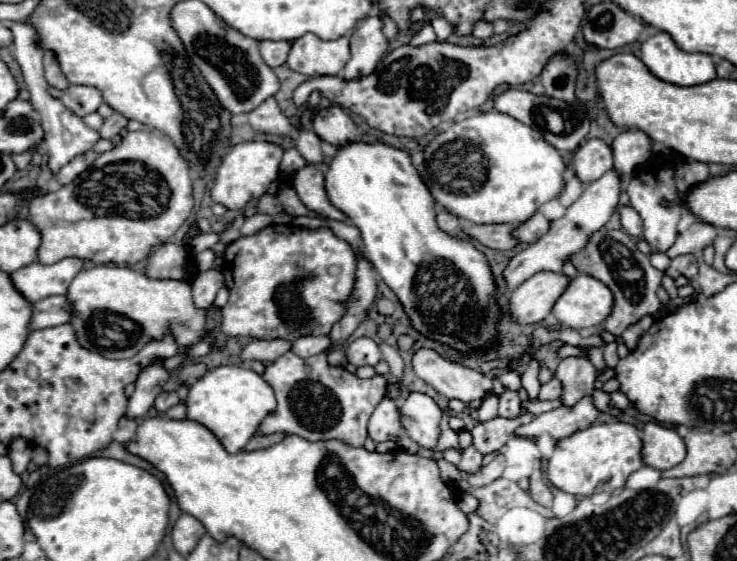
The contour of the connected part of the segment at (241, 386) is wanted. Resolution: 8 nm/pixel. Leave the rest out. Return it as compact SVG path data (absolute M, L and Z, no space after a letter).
M225 365L225 367L217 367L217 369L207 371L203 379L195 381L191 385L191 389L189 389L189 395L187 395L187 403L185 405L187 405L187 417L191 421L197 421L197 423L205 425L223 443L223 447L229 453L239 453L249 443L249 439L257 433L261 421L271 411L275 411L277 401L275 401L275 393L273 393L271 385L261 375L257 375L253 369L241 367L241 365Z

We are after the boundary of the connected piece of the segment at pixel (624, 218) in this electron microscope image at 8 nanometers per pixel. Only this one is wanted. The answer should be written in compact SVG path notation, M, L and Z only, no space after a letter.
M623 207L623 209L619 209L619 215L621 215L621 225L623 225L623 229L625 229L629 235L633 235L633 237L637 237L637 239L643 241L643 235L641 235L641 217L639 217L639 213L637 213L637 211L631 211L631 207Z

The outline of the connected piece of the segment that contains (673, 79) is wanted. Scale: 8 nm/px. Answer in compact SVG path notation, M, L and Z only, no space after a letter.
M669 33L647 37L641 43L639 57L653 75L675 85L699 85L717 77L711 55L679 49Z

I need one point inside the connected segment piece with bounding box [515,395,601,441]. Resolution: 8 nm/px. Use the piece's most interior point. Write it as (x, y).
(559, 423)

